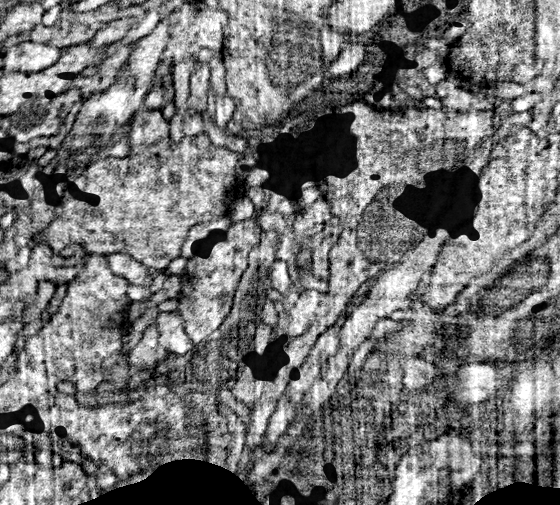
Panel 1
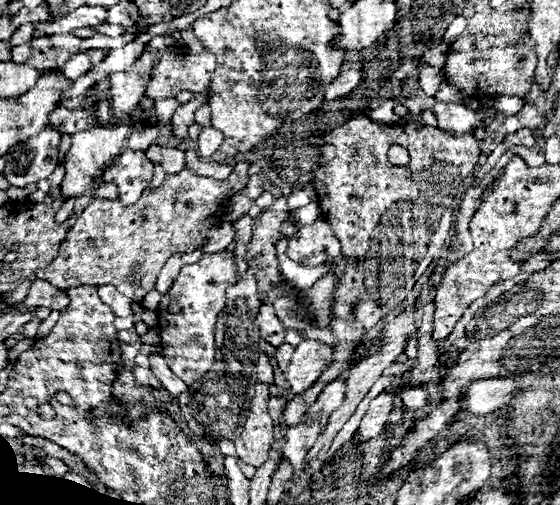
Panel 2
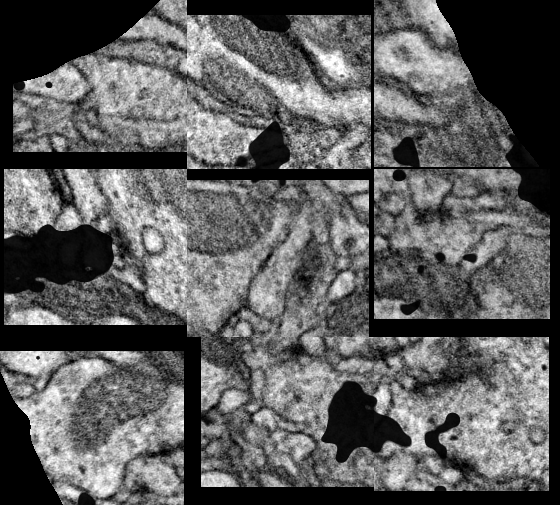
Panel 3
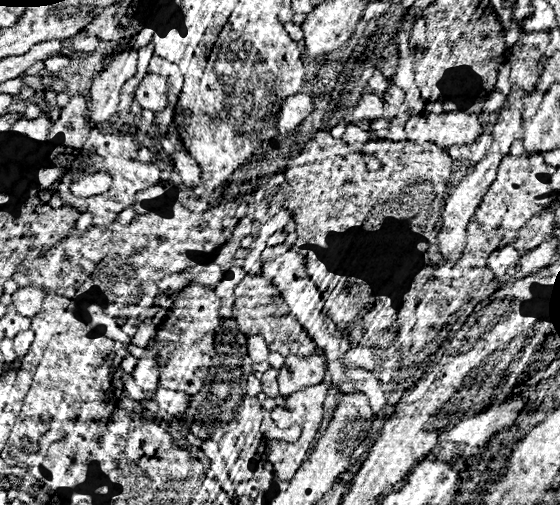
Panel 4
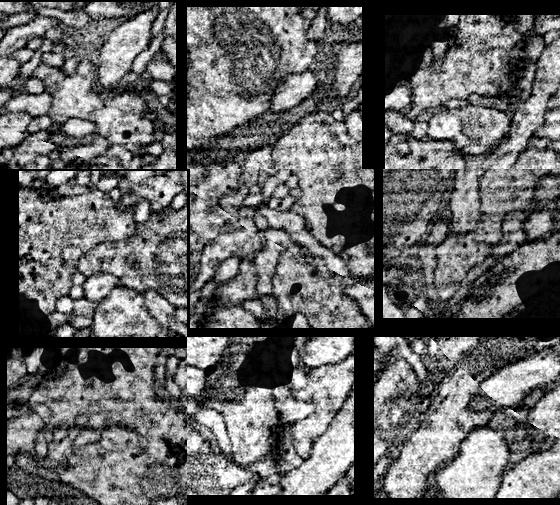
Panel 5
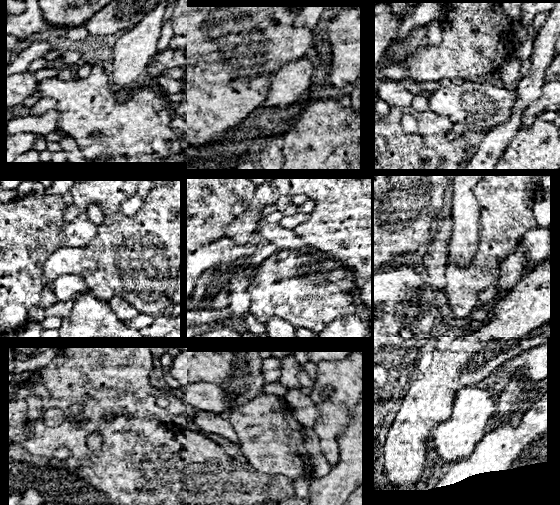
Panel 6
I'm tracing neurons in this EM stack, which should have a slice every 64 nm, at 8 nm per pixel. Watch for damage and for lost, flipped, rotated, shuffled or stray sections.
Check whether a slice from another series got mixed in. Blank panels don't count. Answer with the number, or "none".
none

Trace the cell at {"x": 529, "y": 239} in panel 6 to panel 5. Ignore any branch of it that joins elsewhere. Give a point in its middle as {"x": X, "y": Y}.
{"x": 537, "y": 226}

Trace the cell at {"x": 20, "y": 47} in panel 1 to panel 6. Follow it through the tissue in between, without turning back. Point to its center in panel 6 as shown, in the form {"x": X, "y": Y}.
{"x": 12, "y": 91}

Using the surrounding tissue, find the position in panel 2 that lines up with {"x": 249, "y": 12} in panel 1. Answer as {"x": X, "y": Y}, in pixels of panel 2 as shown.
{"x": 239, "y": 54}

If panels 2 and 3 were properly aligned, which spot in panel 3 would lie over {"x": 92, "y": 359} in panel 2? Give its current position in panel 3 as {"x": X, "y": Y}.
{"x": 452, "y": 408}

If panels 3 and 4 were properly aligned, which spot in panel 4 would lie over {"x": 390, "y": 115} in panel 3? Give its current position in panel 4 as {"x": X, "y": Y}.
{"x": 369, "y": 465}

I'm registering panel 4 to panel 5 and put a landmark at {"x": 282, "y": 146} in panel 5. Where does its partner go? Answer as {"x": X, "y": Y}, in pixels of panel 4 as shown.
{"x": 290, "y": 173}

